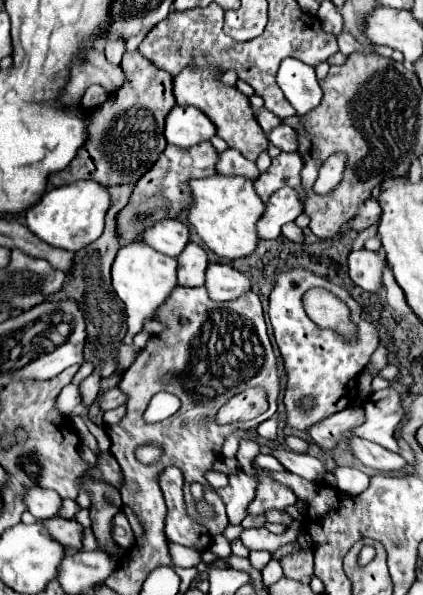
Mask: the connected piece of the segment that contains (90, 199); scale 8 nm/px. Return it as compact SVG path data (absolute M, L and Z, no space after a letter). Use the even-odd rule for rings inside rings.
M78 181L48 191L34 207L26 211L26 227L40 241L74 253L102 235L104 215L108 207L110 207L110 195L106 187L98 185L96 181Z

